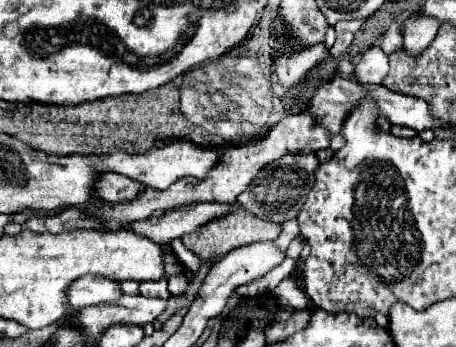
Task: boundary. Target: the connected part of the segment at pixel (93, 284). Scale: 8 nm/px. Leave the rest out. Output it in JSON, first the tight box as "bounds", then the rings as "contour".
{"bounds":[68,275,122,311],"contour":[[[84,275],[76,279],[68,289],[68,303],[74,311],[88,307],[88,305],[100,305],[100,303],[112,303],[118,301],[122,295],[120,283],[104,277]]]}

